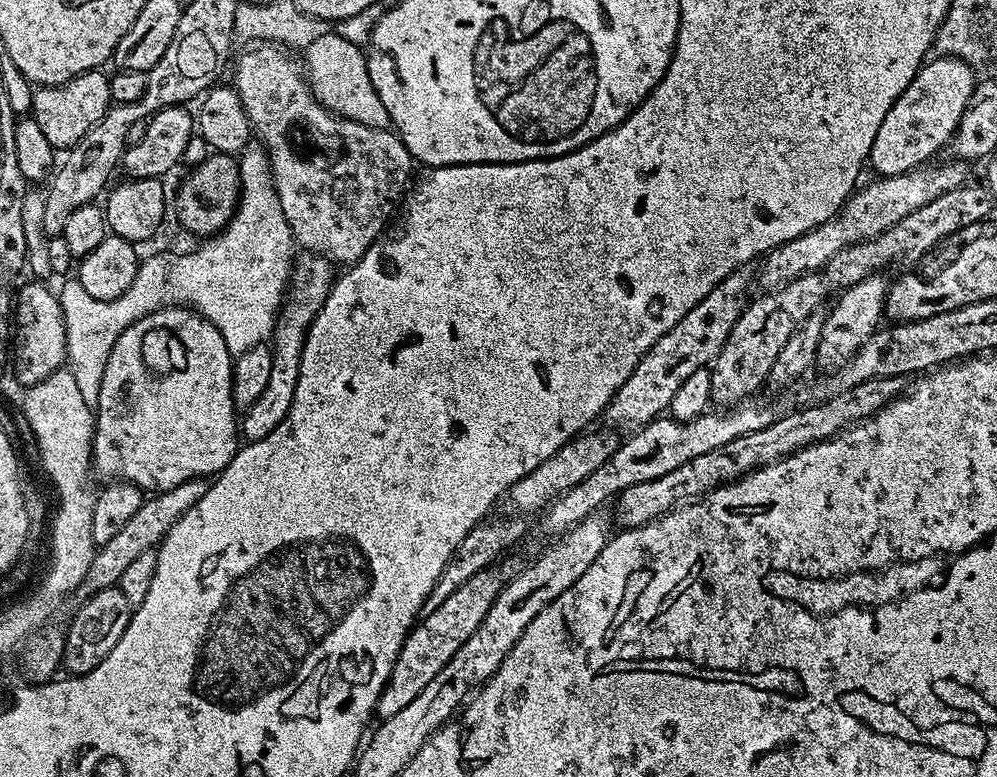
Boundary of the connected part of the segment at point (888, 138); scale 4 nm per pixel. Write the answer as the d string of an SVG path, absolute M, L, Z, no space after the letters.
M941 55L940 60L929 59L921 67L910 86L890 106L878 135L874 138L870 168L877 177L906 174L911 168L927 165L940 147L947 145L960 125L972 91L978 83L973 65L954 56Z

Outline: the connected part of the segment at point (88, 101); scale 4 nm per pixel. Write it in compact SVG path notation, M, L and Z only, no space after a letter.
M107 71L83 72L67 80L65 84L45 84L37 87L32 96L30 114L38 122L46 142L53 150L73 148L102 117L107 114L114 101L110 94L110 76Z

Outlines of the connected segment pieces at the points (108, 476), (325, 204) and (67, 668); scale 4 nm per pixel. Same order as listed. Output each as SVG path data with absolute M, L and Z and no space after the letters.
M169 306L159 308L156 312L144 316L134 322L114 342L110 358L106 362L106 370L102 378L102 390L98 394L98 407L95 409L96 437L92 443L92 459L97 473L105 477L105 481L124 480L128 484L137 484L142 490L149 493L165 492L171 488L182 486L187 480L212 478L223 472L224 467L232 461L238 451L238 409L232 402L232 362L233 355L228 351L226 342L222 342L222 334L206 318L193 312L191 308Z
M256 42L244 50L236 60L234 87L249 116L255 139L268 153L272 181L278 190L278 202L282 202L282 214L286 214L293 241L303 251L324 256L333 265L355 264L370 245L381 239L383 232L380 231L387 226L388 219L395 212L397 215L413 179L411 154L395 131L362 126L337 116L318 103L301 61L297 57L295 60L292 57L295 55L279 43Z
M118 586L93 592L87 599L77 610L72 625L67 625L66 628L62 668L68 676L90 674L90 670L94 670L94 666L98 666L102 658L106 658L106 654L118 646L118 638L122 638L134 611L130 602L126 602L126 594L122 594Z

